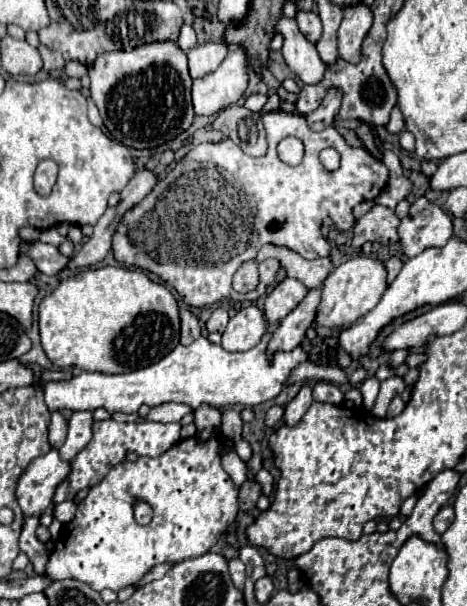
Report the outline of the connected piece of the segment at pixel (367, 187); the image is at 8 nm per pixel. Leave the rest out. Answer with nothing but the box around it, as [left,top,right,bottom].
[112,111,388,307]

